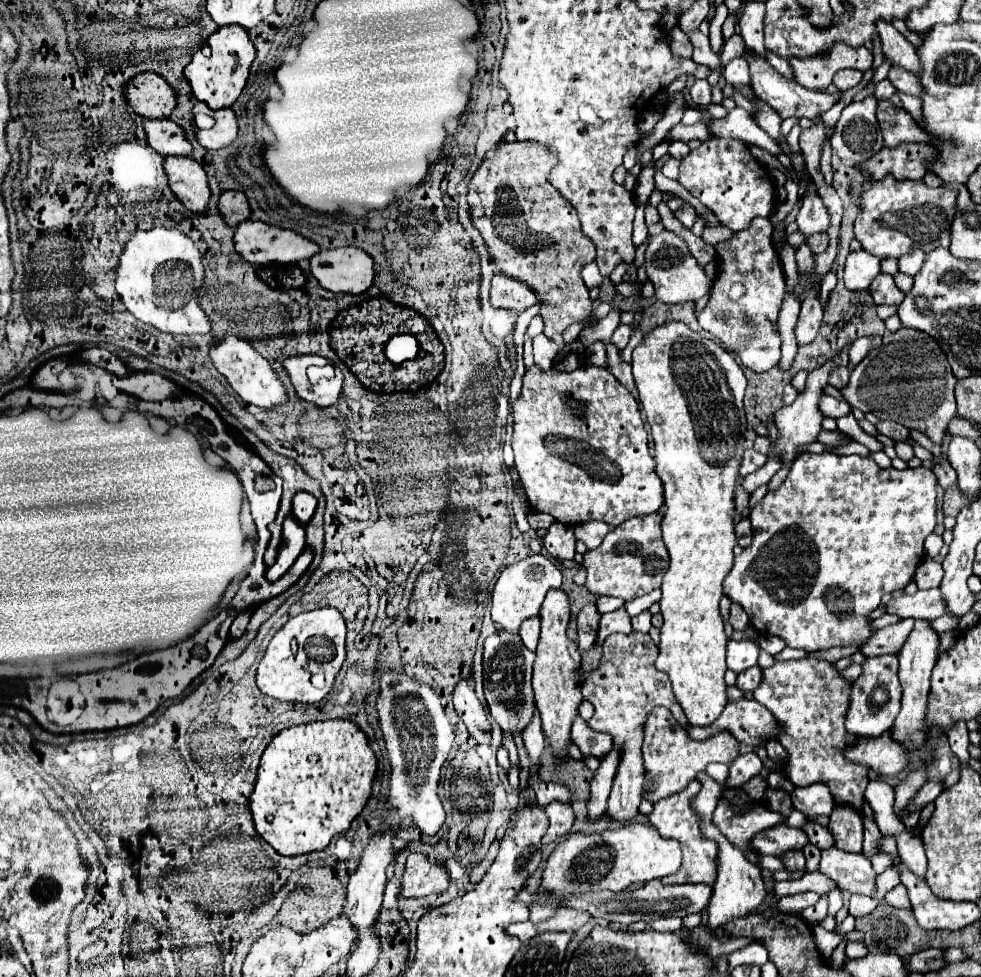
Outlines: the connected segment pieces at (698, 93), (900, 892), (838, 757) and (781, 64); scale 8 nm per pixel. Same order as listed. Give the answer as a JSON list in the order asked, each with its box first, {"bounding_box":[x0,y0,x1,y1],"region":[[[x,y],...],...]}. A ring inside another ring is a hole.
[{"bounding_box":[689,79,711,105],"region":[[[703,79],[703,81],[695,81],[695,85],[689,91],[689,97],[693,103],[697,105],[707,105],[711,103],[711,85]]]},{"bounding_box":[883,885,911,909],"region":[[[897,885],[895,889],[891,889],[887,895],[885,895],[883,901],[893,905],[893,907],[899,907],[899,909],[911,909],[911,903],[909,903],[909,895],[907,895],[907,889],[903,885]]]},{"bounding_box":[755,657,867,809],"region":[[[815,657],[799,659],[799,661],[775,661],[773,667],[763,669],[763,683],[755,689],[755,699],[765,705],[773,717],[781,725],[779,743],[787,749],[789,761],[783,763],[785,773],[789,775],[789,781],[793,785],[805,787],[811,783],[823,783],[829,787],[831,795],[837,803],[849,803],[857,809],[863,809],[863,793],[867,789],[867,767],[855,767],[855,763],[847,763],[843,759],[843,747],[847,743],[853,743],[857,737],[847,735],[843,727],[843,707],[847,707],[847,687],[849,683],[841,679],[839,671],[831,667],[827,661],[819,661]]]},{"bounding_box":[767,53,795,81],"region":[[[767,53],[767,59],[769,59],[769,63],[771,63],[771,67],[773,67],[775,71],[779,71],[781,75],[789,77],[791,81],[795,81],[795,77],[793,77],[793,71],[791,71],[791,67],[789,67],[789,63],[787,63],[785,59],[779,59],[779,57],[775,57],[775,55],[769,55],[769,53]]]}]

